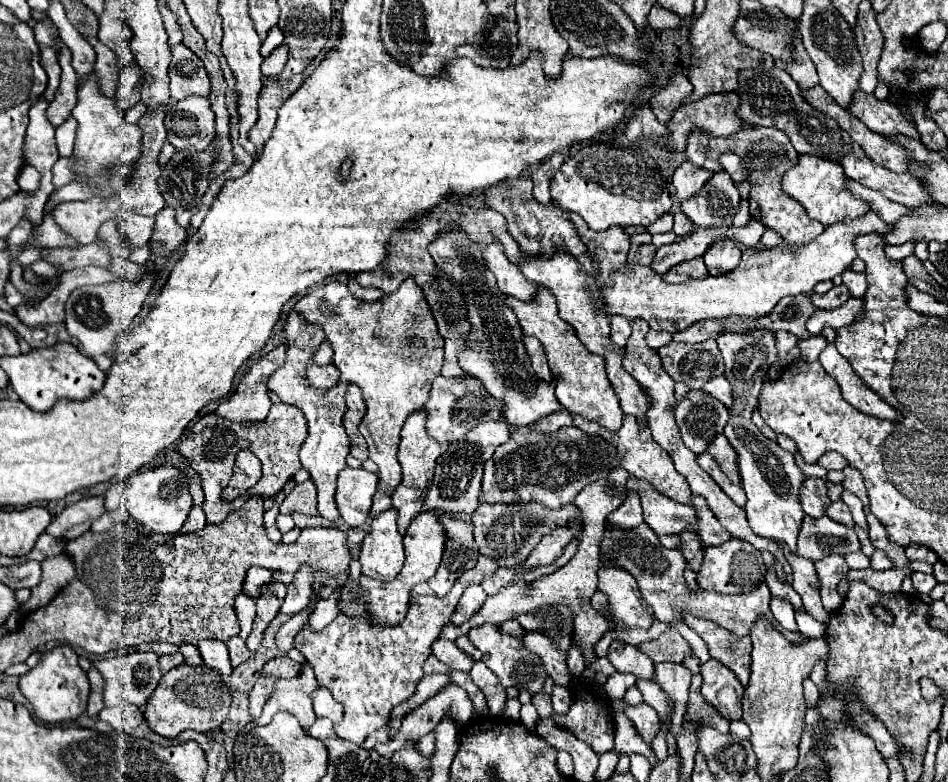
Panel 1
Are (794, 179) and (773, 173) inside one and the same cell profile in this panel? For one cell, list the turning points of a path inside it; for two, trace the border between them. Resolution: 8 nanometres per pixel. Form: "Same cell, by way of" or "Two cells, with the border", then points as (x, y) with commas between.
Two cells, with the border (798, 155), (797, 165), (783, 176), (783, 192), (786, 192), (792, 199), (799, 201), (804, 206), (806, 215), (826, 225)

